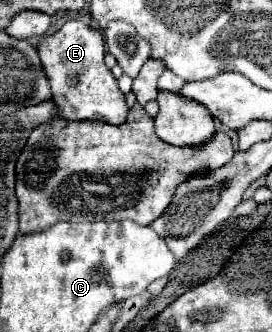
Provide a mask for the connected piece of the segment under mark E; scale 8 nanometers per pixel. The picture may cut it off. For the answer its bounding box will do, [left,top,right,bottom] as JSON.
[37,21,129,125]

